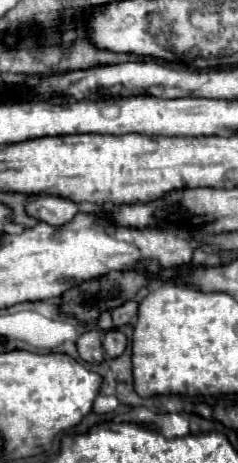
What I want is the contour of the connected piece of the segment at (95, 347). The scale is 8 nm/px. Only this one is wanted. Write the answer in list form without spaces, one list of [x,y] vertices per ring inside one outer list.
[[[85,330],[77,338],[77,350],[79,350],[79,356],[89,364],[99,364],[105,360],[103,346],[101,346],[101,334],[97,330]]]

